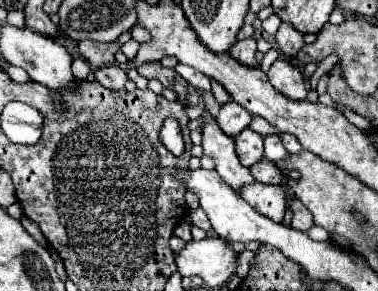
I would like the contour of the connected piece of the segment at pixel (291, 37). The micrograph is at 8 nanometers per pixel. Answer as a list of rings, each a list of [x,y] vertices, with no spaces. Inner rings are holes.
[[[281,24],[277,34],[277,44],[279,44],[279,50],[287,56],[287,58],[293,58],[301,48],[303,48],[303,34],[297,34],[297,30],[291,26],[291,24]]]

